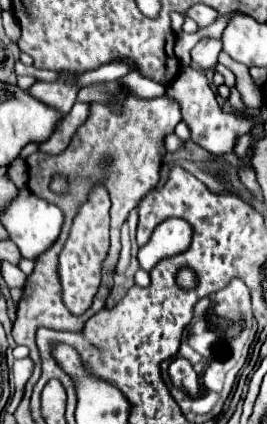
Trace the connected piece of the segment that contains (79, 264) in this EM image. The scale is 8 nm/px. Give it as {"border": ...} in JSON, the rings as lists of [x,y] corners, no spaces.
{"border":[[[94,185],[88,199],[80,203],[78,213],[72,221],[72,229],[68,235],[68,241],[60,253],[60,279],[62,279],[62,291],[64,291],[64,303],[74,313],[84,313],[90,305],[94,295],[98,293],[98,287],[102,283],[102,263],[107,256],[110,246],[110,226],[108,226],[108,211],[110,198],[104,185]]]}

